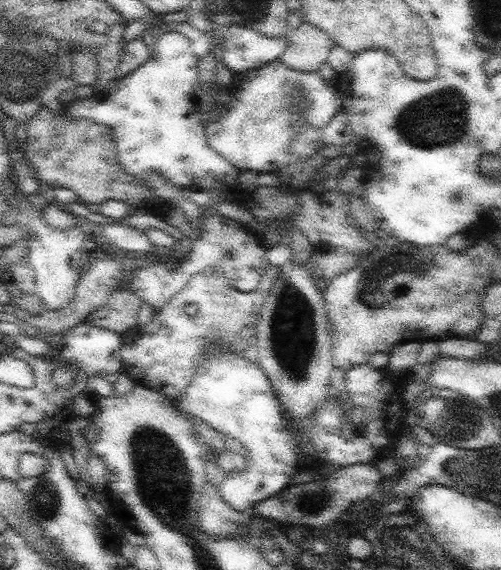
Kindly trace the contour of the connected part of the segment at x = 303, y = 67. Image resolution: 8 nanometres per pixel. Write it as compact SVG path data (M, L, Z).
M303 21L287 39L286 49L280 56L279 60L283 61L287 68L292 68L293 70L298 70L304 73L317 72L325 62L328 62L328 58L332 48L334 47L334 42L329 38L325 31L309 24L307 21Z

